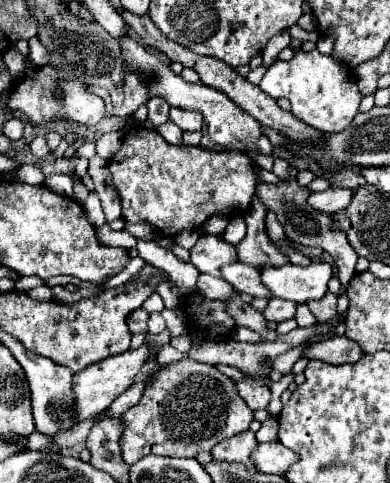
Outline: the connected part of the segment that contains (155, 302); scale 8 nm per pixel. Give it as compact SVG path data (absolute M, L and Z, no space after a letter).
M152 293L146 301L144 301L144 309L148 313L162 313L164 309L164 303L162 303L162 297L158 293Z

